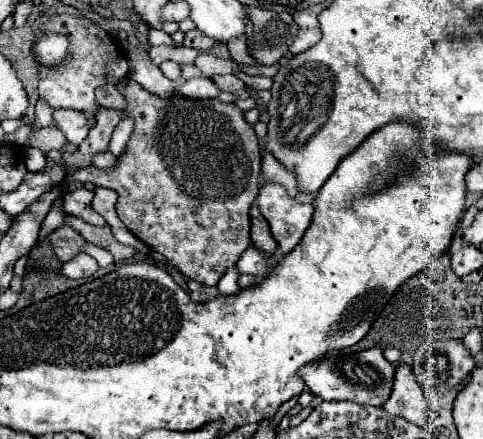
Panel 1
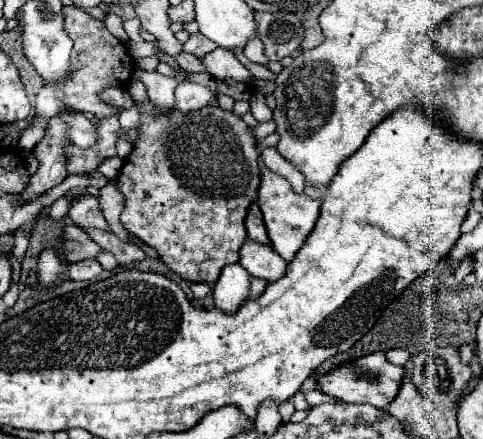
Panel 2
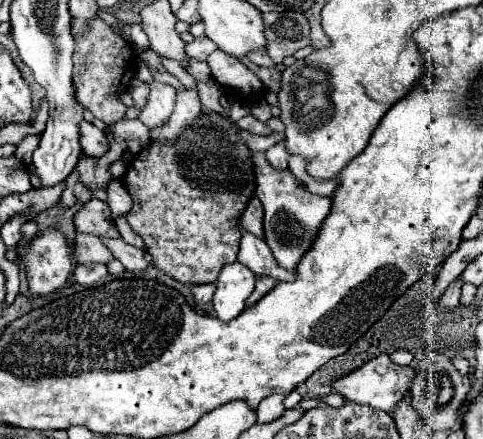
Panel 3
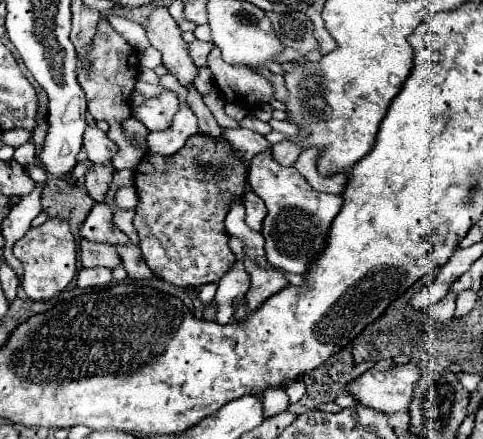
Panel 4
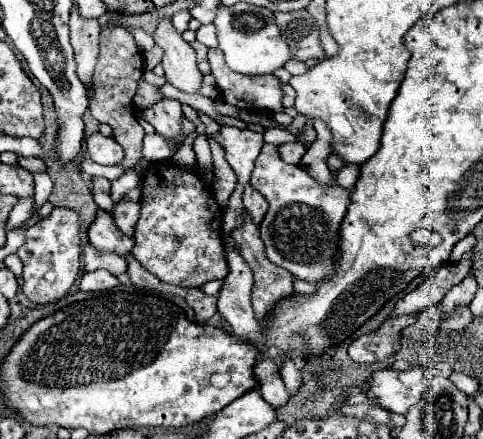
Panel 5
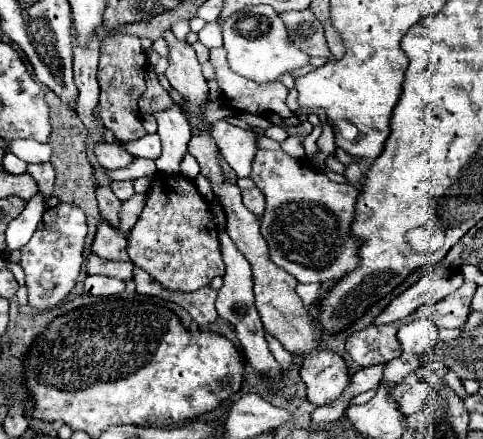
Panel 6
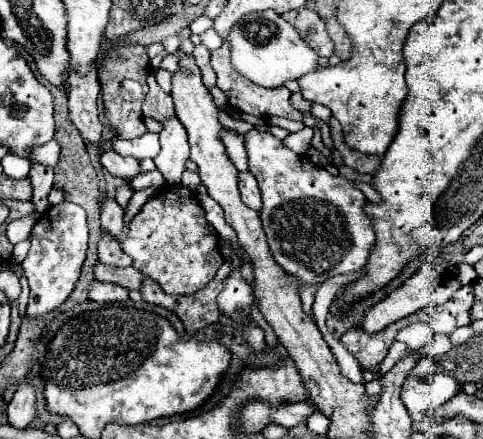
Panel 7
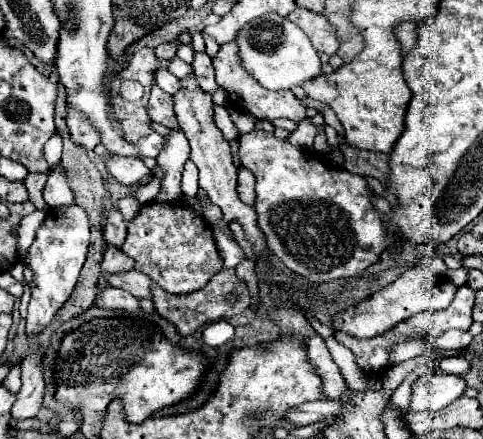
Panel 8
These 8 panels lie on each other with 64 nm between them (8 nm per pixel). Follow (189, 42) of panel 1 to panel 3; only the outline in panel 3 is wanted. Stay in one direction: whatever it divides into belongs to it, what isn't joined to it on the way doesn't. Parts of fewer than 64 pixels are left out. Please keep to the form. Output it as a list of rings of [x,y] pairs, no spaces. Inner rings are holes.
[[[204,36],[204,38],[194,38],[194,42],[186,44],[186,54],[190,58],[196,58],[196,60],[206,60],[208,54],[212,54],[216,48],[218,46]]]

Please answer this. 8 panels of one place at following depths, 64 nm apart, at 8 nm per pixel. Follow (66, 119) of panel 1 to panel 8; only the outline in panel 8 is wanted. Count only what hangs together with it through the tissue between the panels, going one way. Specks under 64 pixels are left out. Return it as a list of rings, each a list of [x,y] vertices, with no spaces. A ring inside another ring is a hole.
[[[108,156],[104,160],[108,172],[112,172],[112,176],[126,186],[136,186],[138,180],[142,180],[144,176],[148,176],[148,168],[144,166],[144,162],[140,158],[124,158],[124,156]]]

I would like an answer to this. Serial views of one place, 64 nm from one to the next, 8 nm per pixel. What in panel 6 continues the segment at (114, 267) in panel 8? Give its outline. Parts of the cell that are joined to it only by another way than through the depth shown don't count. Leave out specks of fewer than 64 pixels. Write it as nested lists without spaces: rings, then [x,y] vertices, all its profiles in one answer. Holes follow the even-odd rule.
[[[100,220],[92,242],[92,252],[104,256],[104,260],[130,260],[126,248],[128,248],[126,234],[110,226],[106,220]]]

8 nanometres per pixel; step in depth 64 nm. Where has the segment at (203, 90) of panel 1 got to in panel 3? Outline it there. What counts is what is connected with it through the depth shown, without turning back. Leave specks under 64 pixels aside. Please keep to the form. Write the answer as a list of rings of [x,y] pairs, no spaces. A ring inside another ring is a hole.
[[[180,88],[176,94],[176,108],[172,112],[172,118],[168,120],[166,126],[154,128],[154,138],[158,140],[174,140],[180,136],[188,124],[202,112],[202,102],[198,96],[196,88]]]

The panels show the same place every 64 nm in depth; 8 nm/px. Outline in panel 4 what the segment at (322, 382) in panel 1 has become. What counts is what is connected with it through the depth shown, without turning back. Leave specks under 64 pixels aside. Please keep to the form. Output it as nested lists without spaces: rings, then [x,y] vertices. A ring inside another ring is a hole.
[[[382,360],[376,362],[370,370],[366,370],[362,376],[358,376],[356,380],[352,380],[346,386],[346,392],[350,392],[360,404],[374,408],[378,412],[384,414],[392,414],[392,412],[402,412],[408,410],[410,402],[412,402],[412,390],[416,386],[416,380],[420,380],[420,370],[414,364],[390,364],[388,368],[382,366]]]

